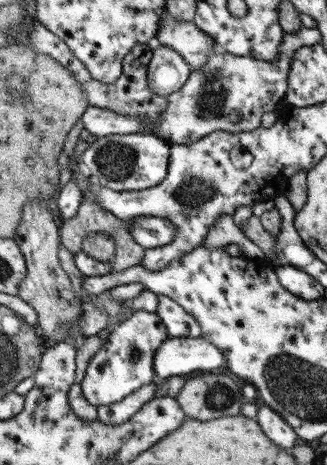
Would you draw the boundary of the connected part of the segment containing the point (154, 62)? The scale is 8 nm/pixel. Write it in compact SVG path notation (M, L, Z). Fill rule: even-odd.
M154 44L148 62L148 87L156 95L167 97L184 87L191 67L185 58L161 44Z

